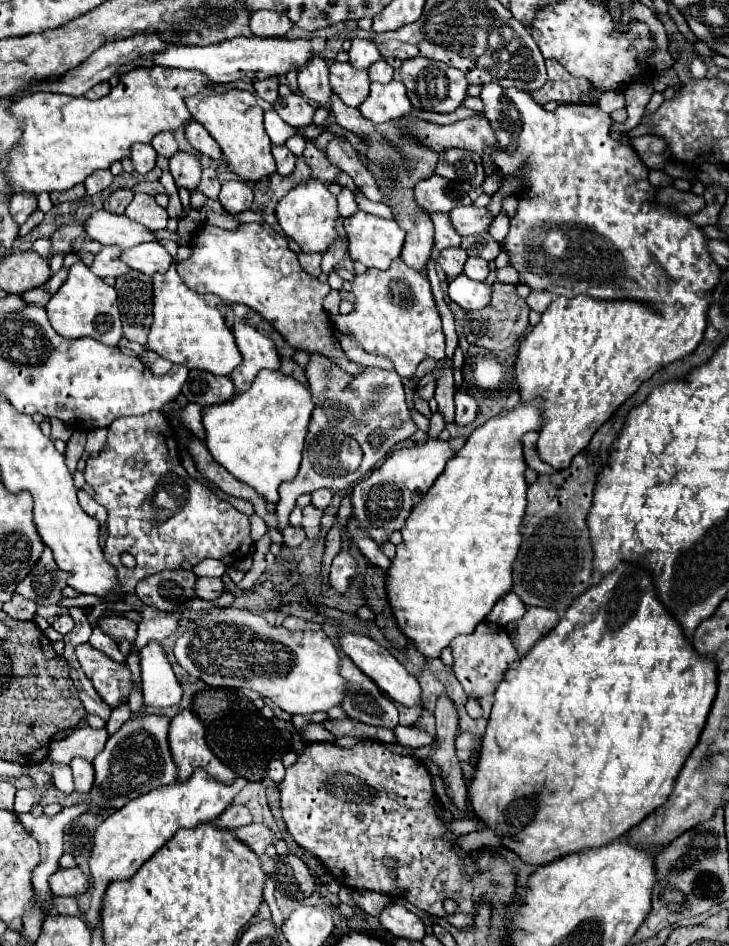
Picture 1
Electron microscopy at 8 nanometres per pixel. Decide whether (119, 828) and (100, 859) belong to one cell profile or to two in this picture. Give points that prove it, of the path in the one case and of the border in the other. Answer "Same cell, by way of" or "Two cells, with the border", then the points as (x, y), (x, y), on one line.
Same cell, by way of (102, 859)

